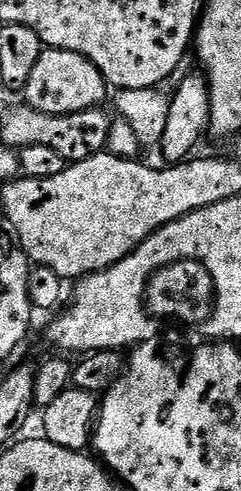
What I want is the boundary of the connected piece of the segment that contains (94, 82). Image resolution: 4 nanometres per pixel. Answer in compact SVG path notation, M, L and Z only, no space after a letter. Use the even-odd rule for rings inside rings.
M43 48L24 88L25 104L42 113L75 113L97 109L106 97L108 83L104 75L84 55L63 49Z

